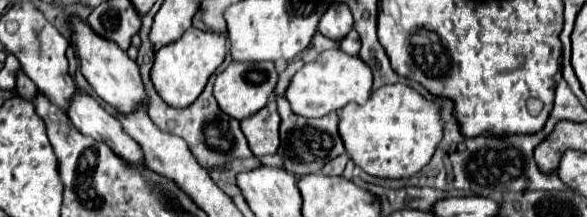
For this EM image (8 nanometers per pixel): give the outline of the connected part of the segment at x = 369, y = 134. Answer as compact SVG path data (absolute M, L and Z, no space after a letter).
M402 83L376 89L364 107L356 103L342 107L338 117L338 131L346 153L354 165L372 177L402 179L416 175L432 159L434 149L442 139L438 107Z

